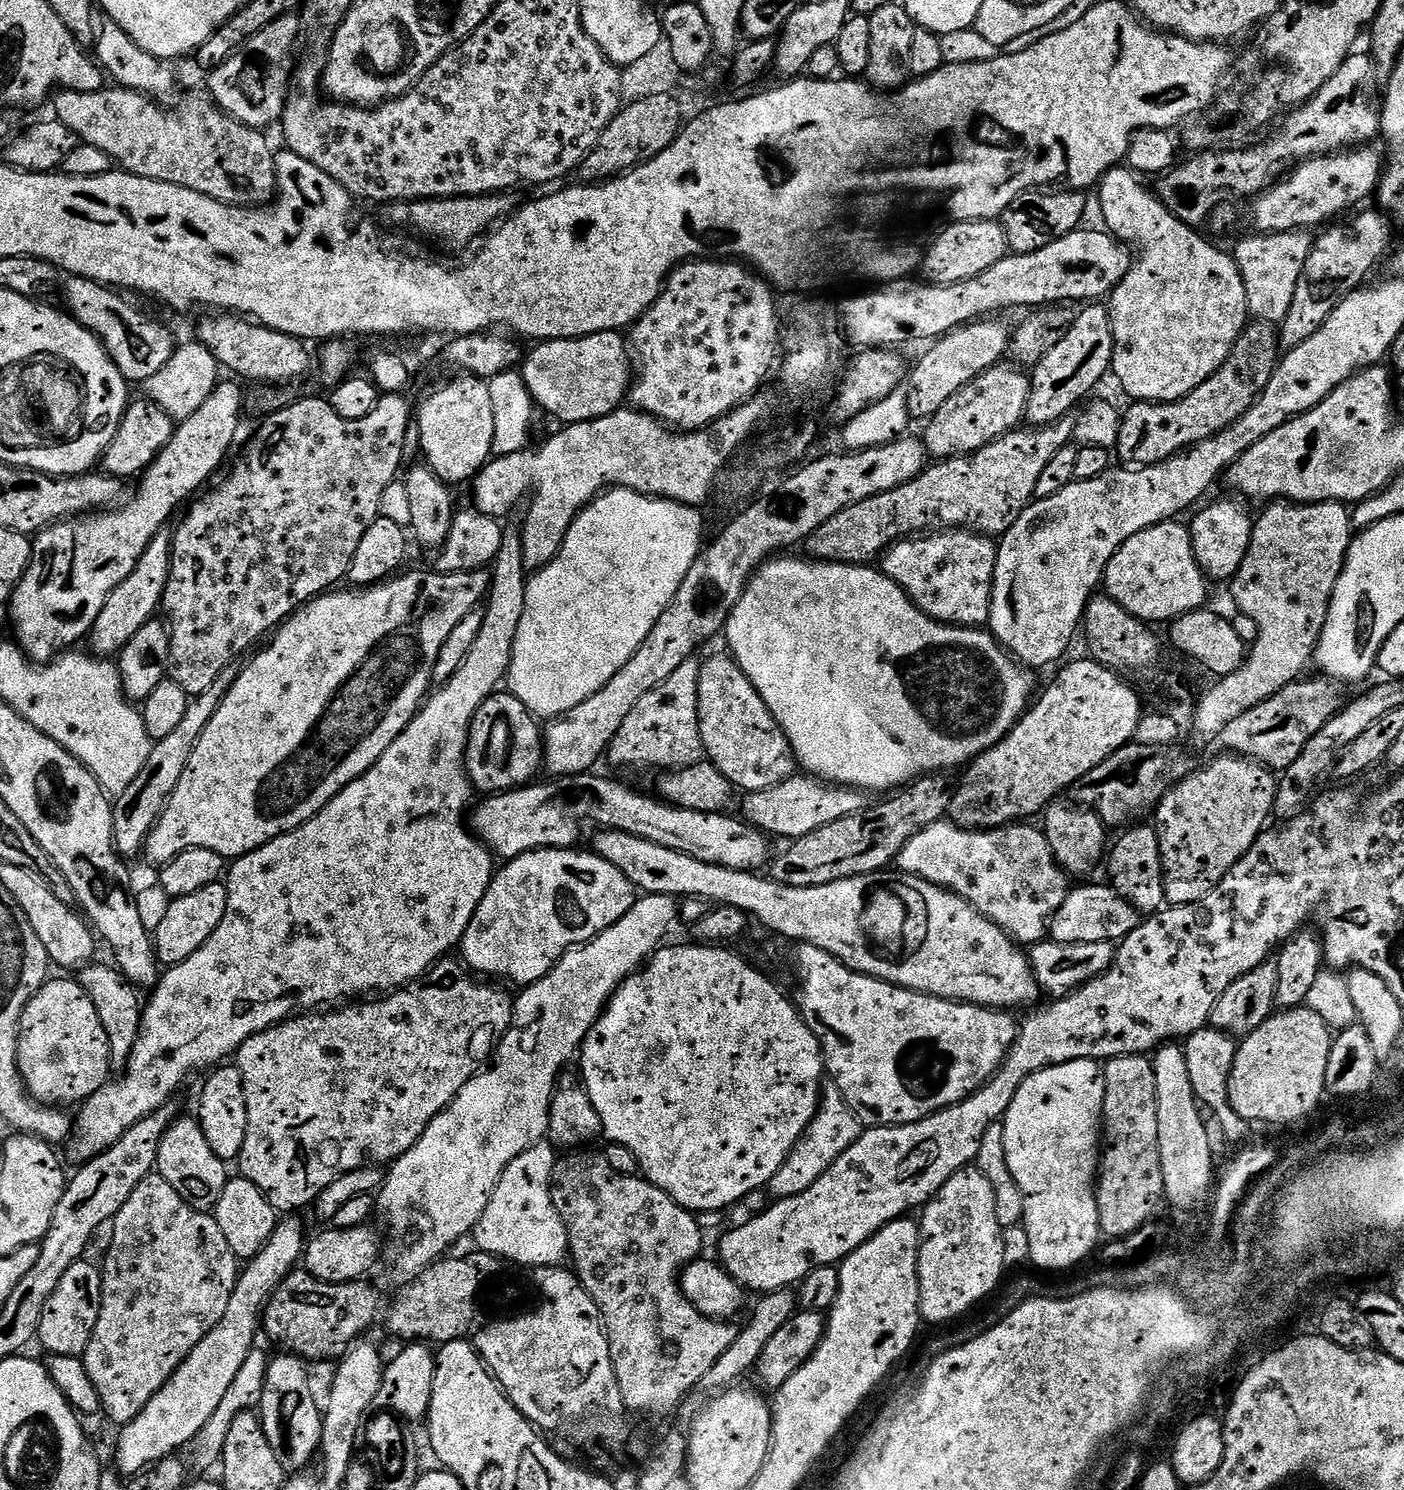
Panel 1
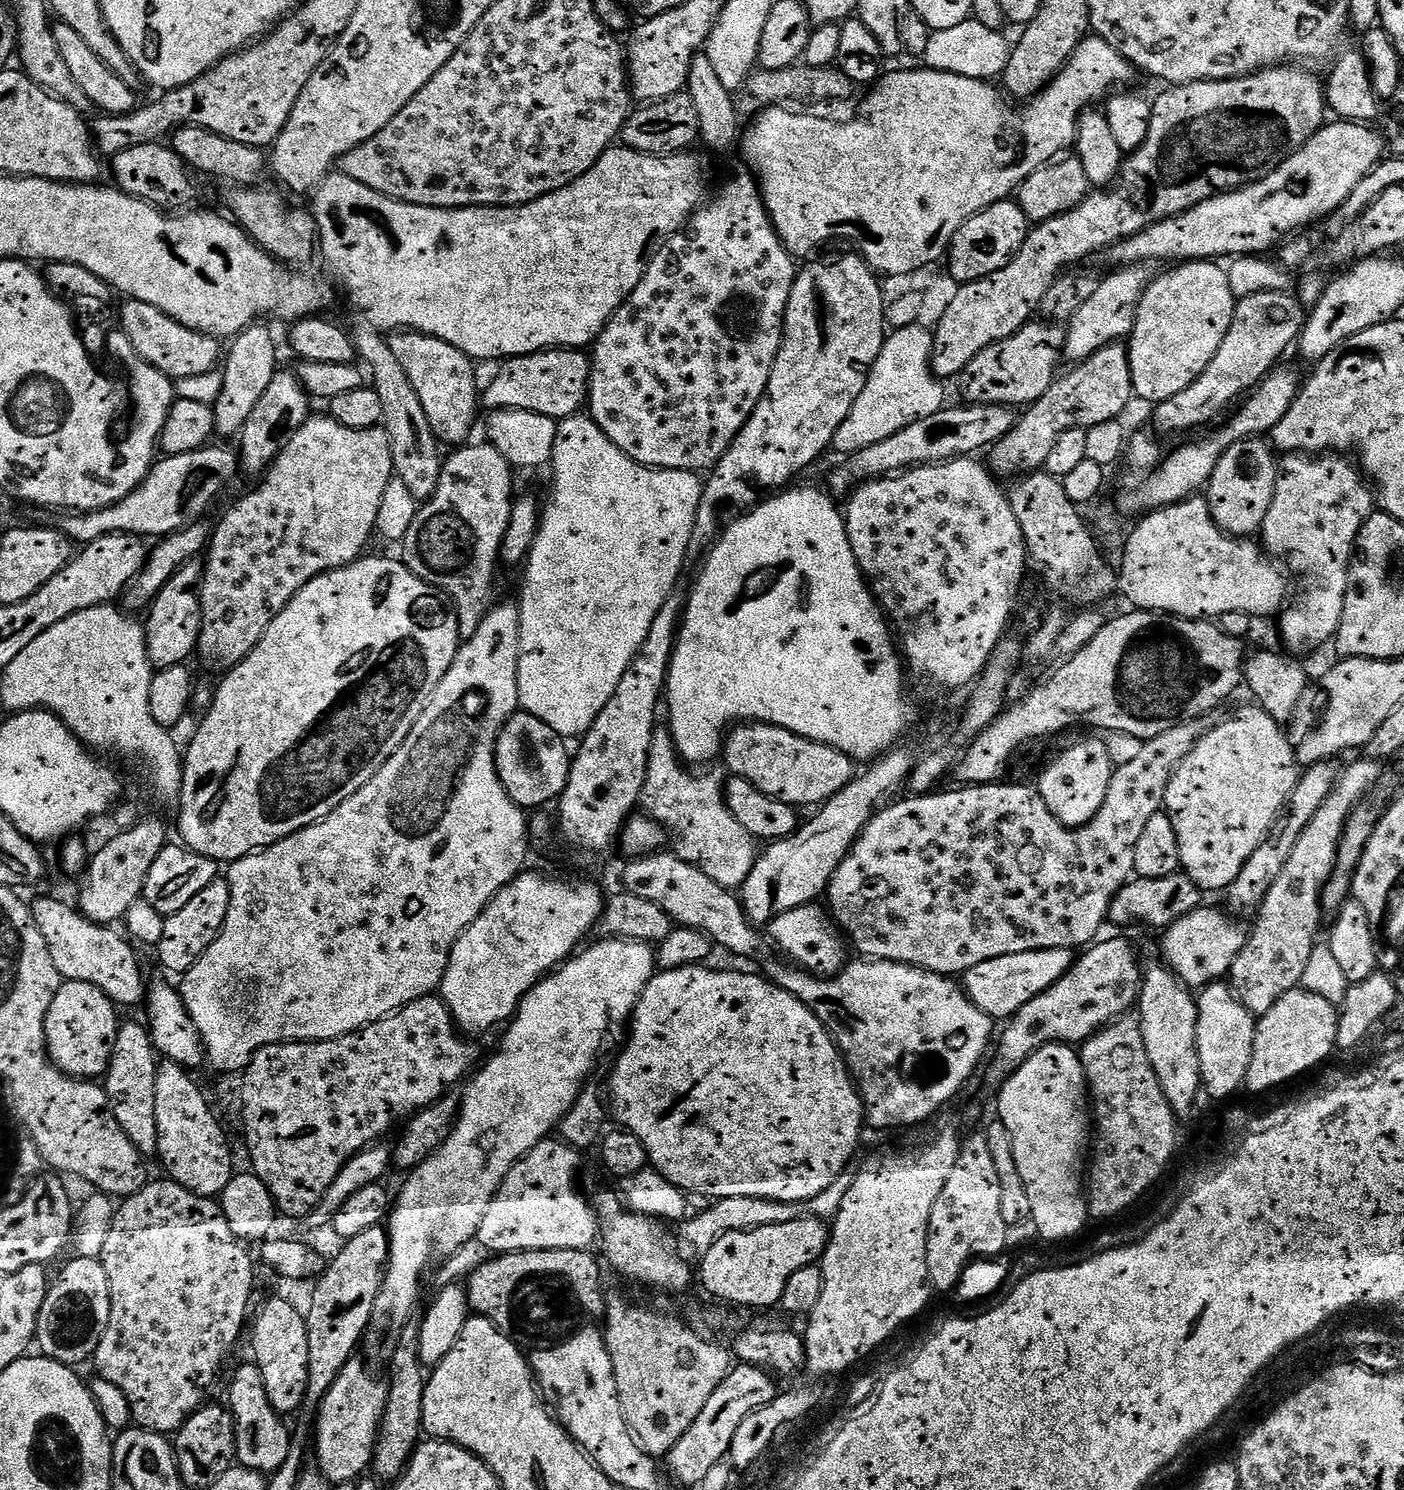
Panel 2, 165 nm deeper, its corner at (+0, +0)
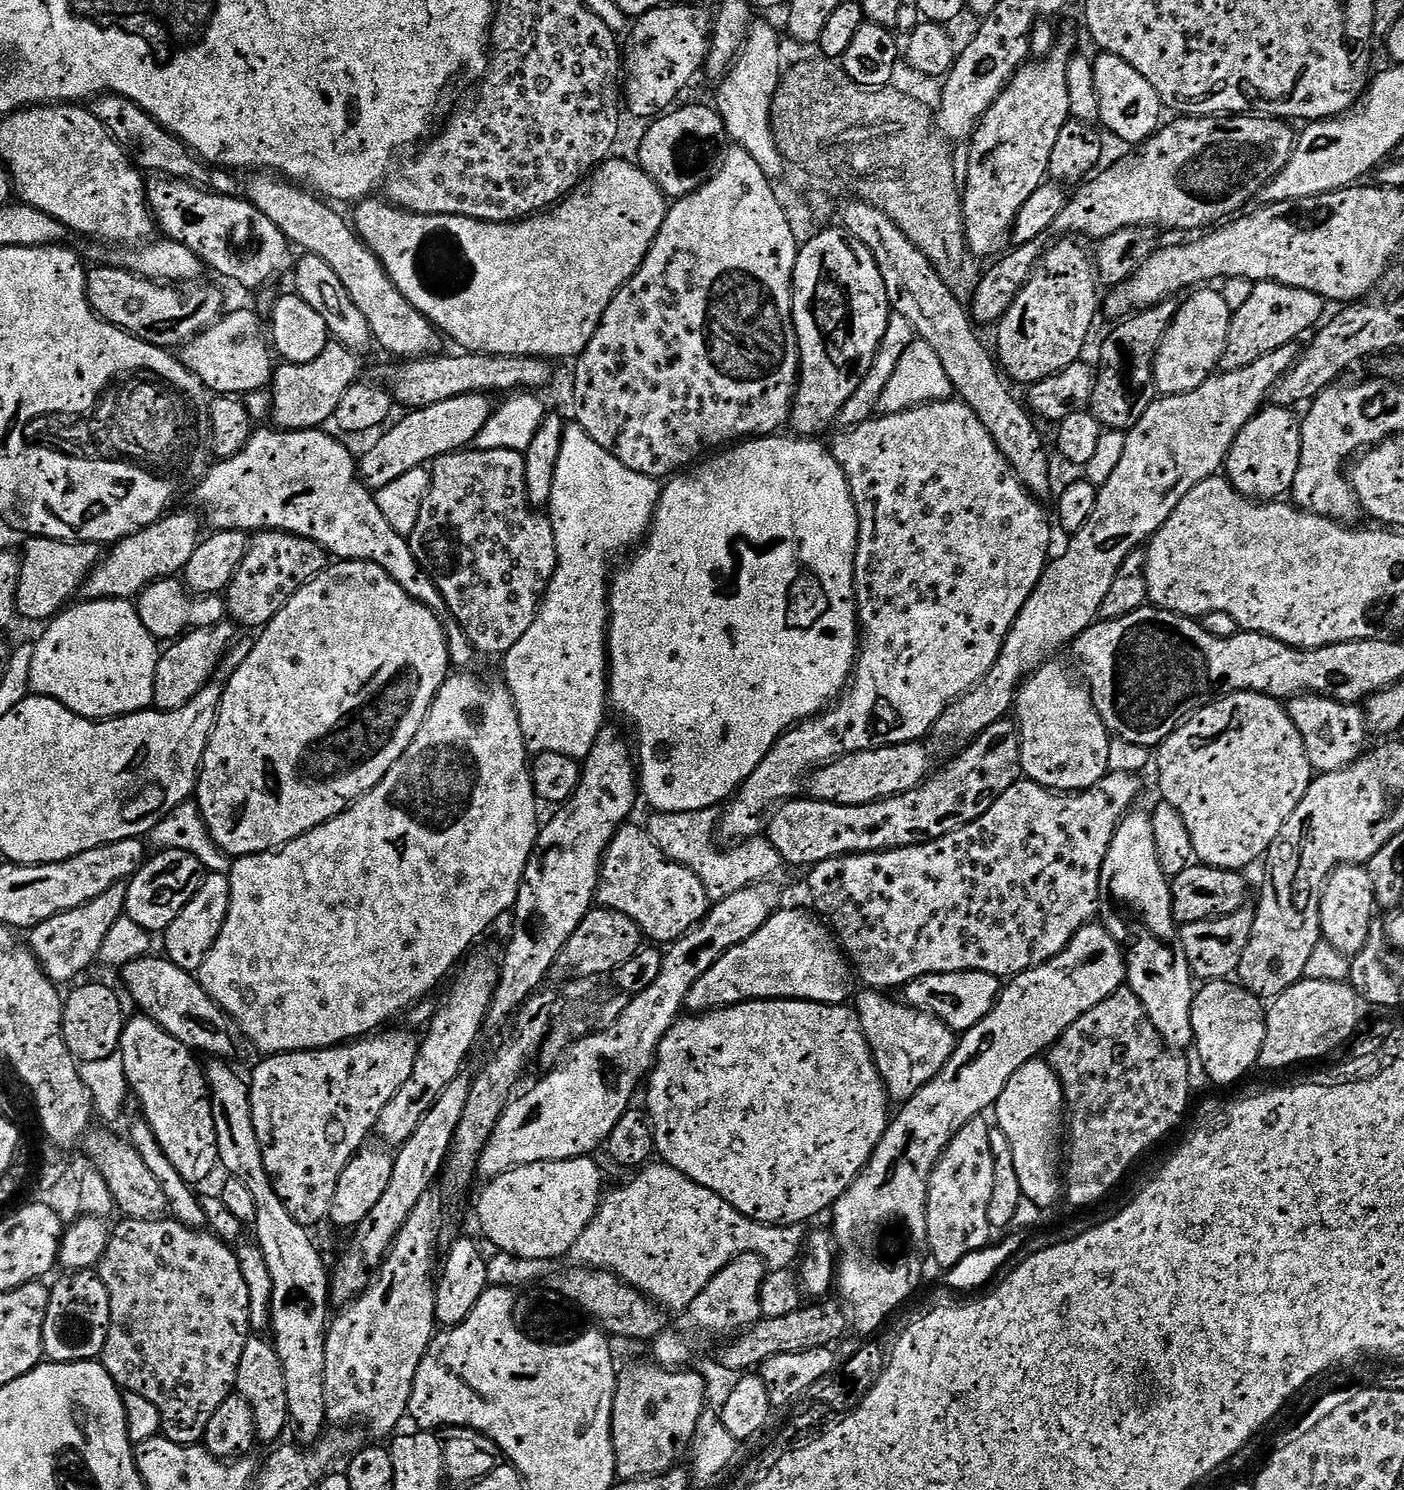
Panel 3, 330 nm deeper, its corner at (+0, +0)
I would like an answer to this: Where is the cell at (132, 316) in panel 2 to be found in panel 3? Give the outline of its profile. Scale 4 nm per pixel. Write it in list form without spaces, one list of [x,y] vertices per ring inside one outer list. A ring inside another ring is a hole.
[[[248,308],[229,311],[219,322],[179,349],[181,362],[216,396],[243,398],[250,392],[263,392],[271,385],[274,371],[274,352],[266,328]]]

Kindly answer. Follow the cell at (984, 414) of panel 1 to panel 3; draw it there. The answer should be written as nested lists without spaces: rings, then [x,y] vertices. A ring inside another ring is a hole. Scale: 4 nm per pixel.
[[[1060,238],[1053,248],[1049,247],[1045,251],[1044,255],[1040,258],[1040,263],[1036,265],[1030,279],[1024,283],[1024,288],[1014,298],[1014,302],[1010,306],[1010,310],[1005,314],[998,322],[996,332],[996,348],[994,344],[994,355],[1002,369],[1003,375],[1007,377],[1009,381],[1017,380],[1018,383],[1024,384],[1023,386],[1031,386],[1038,383],[1042,378],[1050,378],[1054,374],[1058,374],[1062,370],[1066,370],[1066,366],[1070,366],[1074,361],[1081,359],[1085,354],[1084,343],[1088,340],[1088,335],[1092,332],[1092,323],[1096,320],[1096,312],[1098,316],[1098,309],[1101,307],[1101,297],[1096,297],[1096,288],[1098,289],[1098,281],[1096,279],[1096,266],[1093,263],[1094,256],[1091,251],[1088,252],[1079,244],[1079,239],[1076,238]]]

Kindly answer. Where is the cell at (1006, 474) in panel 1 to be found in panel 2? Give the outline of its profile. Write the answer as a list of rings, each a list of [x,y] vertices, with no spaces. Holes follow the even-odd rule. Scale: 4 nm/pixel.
[[[1124,342],[1107,344],[1098,354],[1086,358],[1080,364],[1069,367],[1069,372],[1052,381],[1050,390],[1019,417],[1010,430],[990,449],[990,468],[997,477],[1019,478],[1043,469],[1050,449],[1058,443],[1058,437],[1066,430],[1102,426],[1102,422],[1120,420],[1128,403],[1134,400],[1128,345]]]

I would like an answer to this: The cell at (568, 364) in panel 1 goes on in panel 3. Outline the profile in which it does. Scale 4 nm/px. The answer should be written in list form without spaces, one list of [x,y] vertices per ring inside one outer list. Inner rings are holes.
[[[471,392],[458,398],[446,398],[446,402],[437,402],[434,406],[418,408],[404,414],[396,425],[393,423],[387,429],[389,432],[385,436],[377,435],[376,444],[369,446],[364,457],[359,457],[360,481],[365,487],[373,490],[390,486],[394,478],[402,478],[402,474],[410,474],[410,470],[425,467],[440,456],[467,449],[471,445],[468,443],[471,440],[473,443],[479,437],[482,426],[486,426],[490,418],[494,404],[488,400],[491,399],[483,392]]]

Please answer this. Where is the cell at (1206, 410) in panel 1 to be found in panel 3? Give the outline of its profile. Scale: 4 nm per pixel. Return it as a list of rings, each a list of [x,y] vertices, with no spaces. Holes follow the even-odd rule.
[[[1269,280],[1253,283],[1250,298],[1242,310],[1232,313],[1230,334],[1226,338],[1226,350],[1222,350],[1219,371],[1242,370],[1242,366],[1258,362],[1262,354],[1270,354],[1270,350],[1299,341],[1303,332],[1311,333],[1321,323],[1324,308],[1325,300],[1310,290],[1298,290]]]

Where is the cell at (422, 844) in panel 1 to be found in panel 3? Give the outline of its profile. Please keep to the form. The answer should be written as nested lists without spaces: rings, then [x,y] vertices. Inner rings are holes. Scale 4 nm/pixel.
[[[452,674],[444,681],[444,685],[438,690],[438,694],[434,698],[434,702],[428,707],[428,713],[418,730],[418,734],[414,734],[414,742],[410,742],[406,754],[402,754],[402,758],[398,758],[398,762],[394,762],[394,766],[390,766],[390,770],[382,778],[382,782],[378,782],[378,786],[371,788],[365,796],[359,796],[342,814],[338,814],[334,819],[326,821],[322,826],[318,826],[314,830],[294,838],[290,843],[283,844],[280,848],[270,852],[259,852],[253,856],[242,856],[232,860],[232,870],[227,873],[228,881],[230,882],[230,910],[226,914],[226,922],[222,926],[222,934],[218,934],[214,946],[210,946],[210,954],[206,954],[206,962],[202,962],[198,979],[202,990],[206,990],[206,994],[210,994],[210,998],[214,998],[216,1005],[231,1018],[232,1023],[242,1033],[243,1039],[245,1036],[258,1051],[264,1052],[260,1054],[312,1052],[315,1048],[335,1048],[337,1044],[346,1044],[359,1040],[375,1033],[377,1030],[383,1029],[387,1025],[384,1024],[387,1020],[394,1019],[399,1012],[405,1011],[404,1013],[407,1013],[413,1006],[428,998],[428,995],[443,982],[444,975],[471,950],[472,943],[499,916],[504,916],[507,912],[509,915],[515,909],[518,890],[522,886],[522,874],[528,865],[532,847],[536,844],[536,834],[538,831],[538,823],[536,824],[538,797],[532,785],[530,753],[528,745],[525,744],[522,738],[522,726],[520,725],[520,719],[516,713],[516,707],[512,701],[512,695],[507,684],[503,682],[497,682],[497,684],[492,685],[483,684],[480,680],[471,680],[470,677],[464,675],[468,674]]]

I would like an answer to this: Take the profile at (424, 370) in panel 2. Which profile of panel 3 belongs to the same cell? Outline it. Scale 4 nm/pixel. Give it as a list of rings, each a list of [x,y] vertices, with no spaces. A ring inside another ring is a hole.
[[[252,174],[249,176],[252,177],[249,178],[245,188],[243,185],[243,195],[255,208],[262,210],[262,214],[266,214],[266,218],[270,218],[270,222],[274,222],[274,226],[278,226],[278,230],[282,230],[289,245],[295,246],[297,249],[299,249],[298,247],[304,248],[300,250],[309,256],[322,258],[322,262],[326,262],[330,266],[330,270],[334,270],[334,274],[338,274],[342,286],[346,286],[346,294],[350,294],[354,306],[358,306],[358,311],[366,317],[366,322],[370,322],[373,341],[377,345],[380,343],[392,355],[389,357],[410,361],[431,356],[439,349],[436,347],[439,346],[440,340],[442,341],[441,333],[437,332],[435,326],[394,286],[394,282],[386,274],[380,260],[365,247],[363,240],[350,227],[349,221],[347,224],[332,209],[335,207],[331,203],[325,202],[311,191],[295,186],[276,174]]]

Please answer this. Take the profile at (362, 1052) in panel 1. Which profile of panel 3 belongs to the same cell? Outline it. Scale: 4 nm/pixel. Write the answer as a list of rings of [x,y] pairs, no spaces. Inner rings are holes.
[[[388,1031],[369,1034],[346,1044],[337,1044],[335,1048],[315,1048],[312,1052],[278,1052],[261,1059],[264,1061],[253,1070],[252,1076],[250,1075],[250,1102],[254,1118],[254,1134],[258,1134],[258,1146],[262,1146],[262,1162],[266,1162],[266,1174],[270,1174],[278,1198],[282,1198],[286,1210],[290,1210],[290,1218],[294,1218],[294,1222],[313,1226],[312,1224],[325,1223],[328,1220],[330,1202],[334,1199],[334,1186],[338,1182],[338,1178],[342,1178],[342,1170],[346,1170],[353,1154],[365,1147],[367,1140],[364,1139],[367,1138],[368,1132],[370,1136],[370,1133],[375,1129],[378,1114],[382,1114],[386,1102],[390,1102],[390,1098],[394,1098],[394,1094],[398,1094],[402,1082],[406,1082],[406,1078],[410,1078],[410,1070],[414,1066],[416,1055],[420,1049],[417,1037],[412,1037],[408,1032]]]

